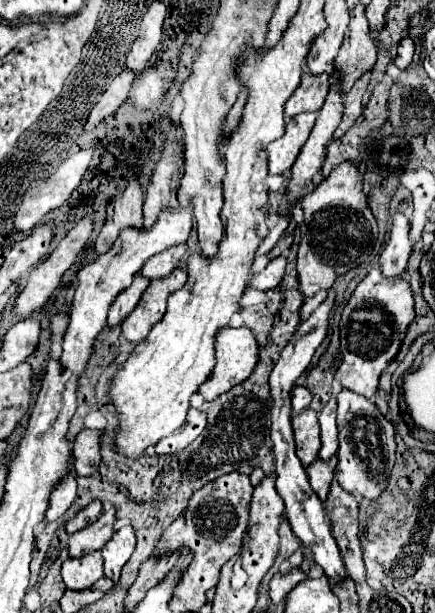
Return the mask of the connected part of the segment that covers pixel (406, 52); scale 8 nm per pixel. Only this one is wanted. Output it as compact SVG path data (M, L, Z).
M403 38L403 40L399 42L399 46L397 46L397 56L395 56L393 64L395 64L397 68L405 70L405 68L411 64L411 60L413 60L413 52L415 52L413 40L411 40L411 38Z

